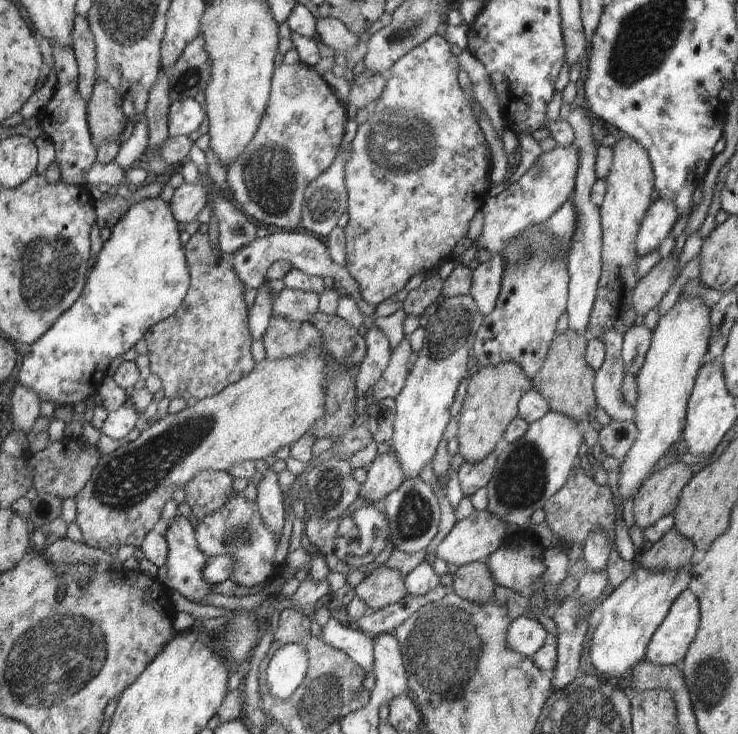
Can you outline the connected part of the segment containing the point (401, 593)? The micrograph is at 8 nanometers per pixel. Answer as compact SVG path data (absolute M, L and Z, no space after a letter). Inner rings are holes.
M379 567L368 574L356 588L356 596L364 602L370 611L378 611L400 602L408 594L398 570Z

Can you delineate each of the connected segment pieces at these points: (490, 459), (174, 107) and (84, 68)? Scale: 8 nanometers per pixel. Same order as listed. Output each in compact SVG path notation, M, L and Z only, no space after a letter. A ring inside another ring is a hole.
M494 452L490 456L486 456L482 462L476 462L476 464L464 462L460 466L457 472L458 482L464 496L470 498L479 489L486 488L492 479L497 456L498 452Z
M195 98L171 102L168 108L168 137L189 136L199 129L205 110Z
M76 16L72 30L72 41L71 48L79 71L77 90L80 98L84 100L84 104L88 105L94 84L97 82L97 74L95 41L92 32L90 32L87 18Z

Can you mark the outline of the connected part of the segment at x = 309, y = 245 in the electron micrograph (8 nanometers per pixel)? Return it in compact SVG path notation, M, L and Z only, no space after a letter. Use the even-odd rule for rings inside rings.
M271 229L271 234L264 238L254 238L246 246L242 246L238 252L230 255L230 264L241 281L242 286L258 289L266 282L266 272L278 261L286 260L292 269L300 270L308 276L333 278L336 284L347 289L347 295L357 302L362 298L358 284L347 274L344 267L334 264L329 256L329 248L325 240L316 235L302 230L282 231Z

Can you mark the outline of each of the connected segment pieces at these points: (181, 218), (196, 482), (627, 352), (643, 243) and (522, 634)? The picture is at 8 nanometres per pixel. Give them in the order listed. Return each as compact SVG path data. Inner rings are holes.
M201 180L194 184L184 183L175 190L170 200L170 212L174 220L188 225L197 220L198 213L209 203L206 183Z
M204 470L184 486L186 501L198 519L220 512L230 496L234 496L232 476L228 472Z
M643 324L628 328L623 335L622 364L625 377L636 377L651 346L651 331Z
M658 198L652 203L640 224L638 236L636 236L634 248L636 248L638 258L642 258L648 252L658 250L678 218L678 212L672 202Z
M526 615L512 619L506 630L506 644L508 648L532 657L542 646L548 636L545 628L535 618Z

